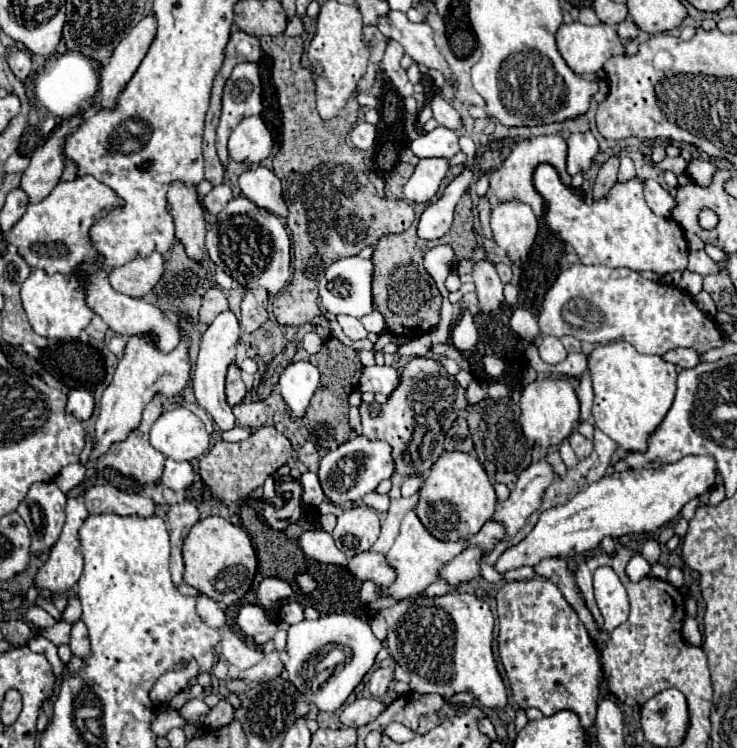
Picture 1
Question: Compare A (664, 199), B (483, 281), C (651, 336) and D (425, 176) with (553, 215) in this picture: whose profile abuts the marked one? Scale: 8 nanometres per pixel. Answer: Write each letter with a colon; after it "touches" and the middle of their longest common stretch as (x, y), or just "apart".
A: touches (649, 205)
B: apart
C: touches (609, 266)
D: apart

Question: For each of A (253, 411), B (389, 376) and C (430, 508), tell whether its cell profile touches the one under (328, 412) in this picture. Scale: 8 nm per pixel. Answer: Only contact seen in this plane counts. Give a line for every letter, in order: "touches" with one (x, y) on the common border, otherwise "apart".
A: apart
B: touches (359, 378)
C: apart

